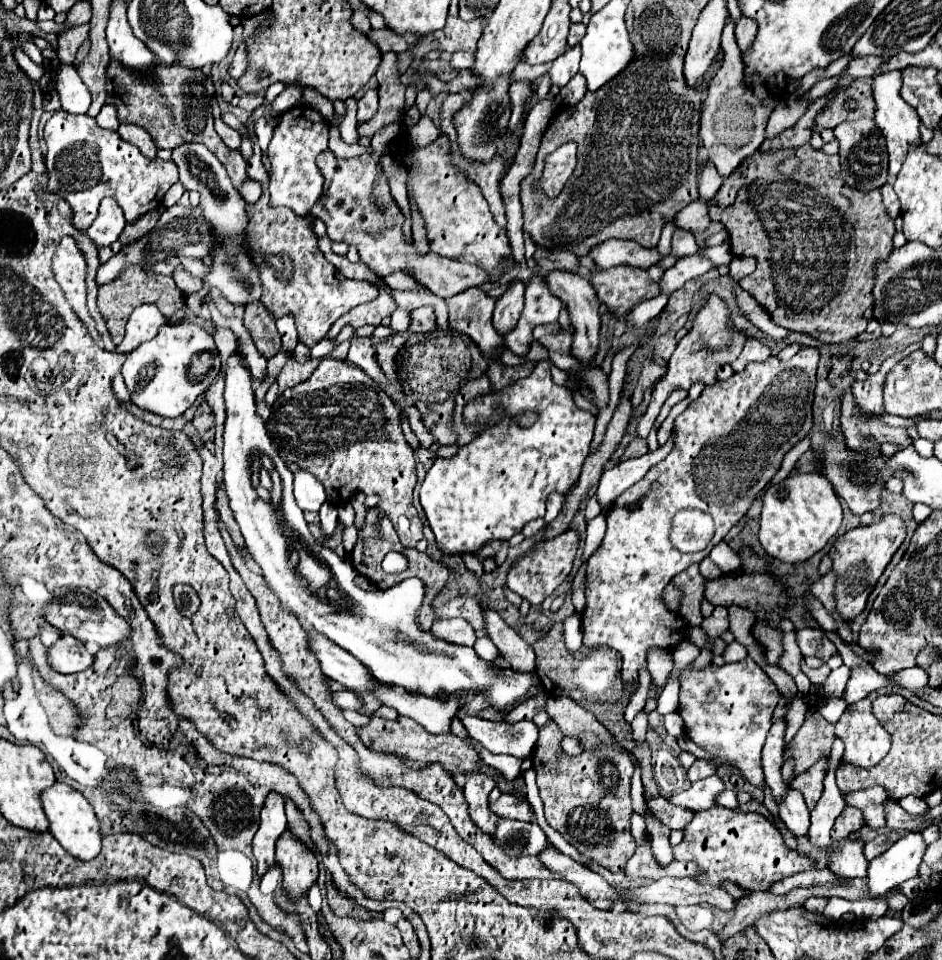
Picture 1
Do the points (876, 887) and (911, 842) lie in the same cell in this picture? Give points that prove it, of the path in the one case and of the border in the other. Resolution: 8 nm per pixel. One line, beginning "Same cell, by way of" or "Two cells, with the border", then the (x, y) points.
Same cell, by way of (879, 880)

